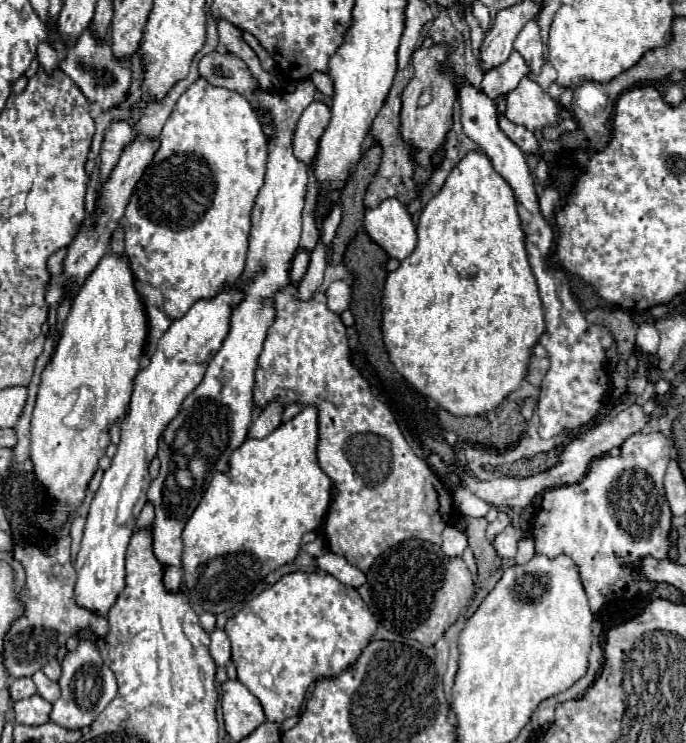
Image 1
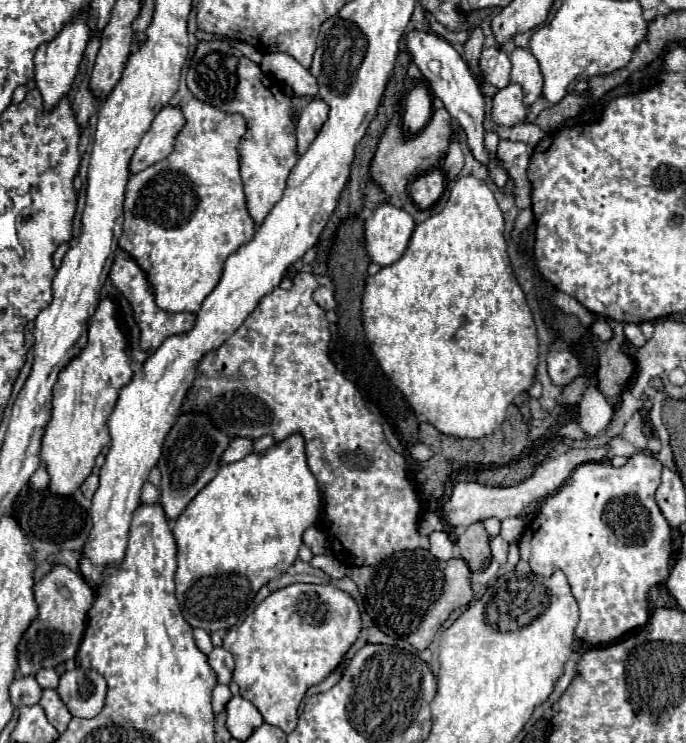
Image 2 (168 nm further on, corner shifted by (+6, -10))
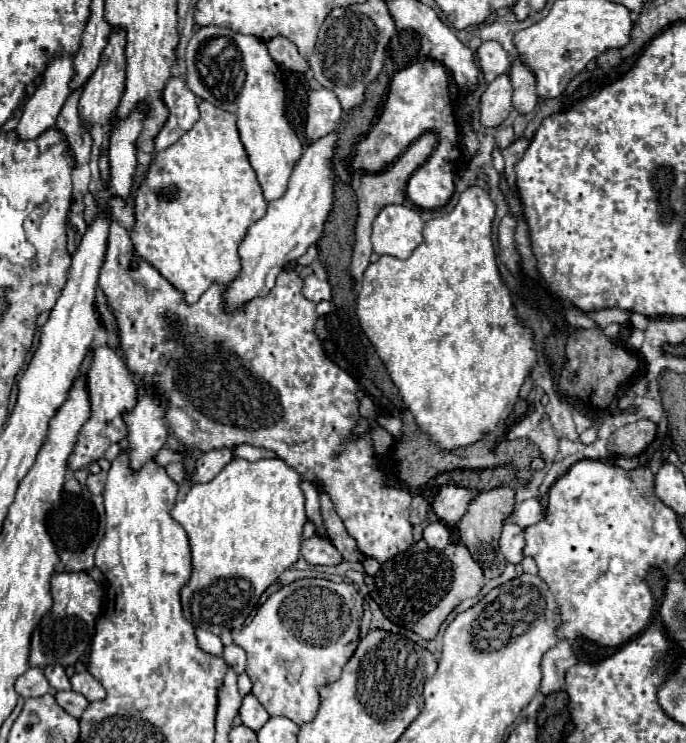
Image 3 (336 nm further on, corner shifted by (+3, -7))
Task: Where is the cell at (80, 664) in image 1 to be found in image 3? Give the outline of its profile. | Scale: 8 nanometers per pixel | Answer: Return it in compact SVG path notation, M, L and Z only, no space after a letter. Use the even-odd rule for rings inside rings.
M75 672L71 676L71 688L79 694L83 694L89 702L103 700L105 698L105 688L89 674L89 672Z

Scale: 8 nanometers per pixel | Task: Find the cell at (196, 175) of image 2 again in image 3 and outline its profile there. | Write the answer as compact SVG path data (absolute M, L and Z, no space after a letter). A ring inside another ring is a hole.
M205 100L199 103L199 112L200 118L189 132L167 150L153 156L143 182L135 192L135 226L131 230L131 242L139 256L155 266L169 284L183 292L185 304L195 304L211 284L229 284L237 276L237 246L247 228L267 212L261 186L239 140L235 126L237 116L215 108Z

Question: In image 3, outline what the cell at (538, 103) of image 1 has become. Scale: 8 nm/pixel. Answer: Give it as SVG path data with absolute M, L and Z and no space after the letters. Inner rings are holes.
M503 74L495 78L481 96L481 124L499 126L513 110L511 96L513 96L513 88L509 76Z

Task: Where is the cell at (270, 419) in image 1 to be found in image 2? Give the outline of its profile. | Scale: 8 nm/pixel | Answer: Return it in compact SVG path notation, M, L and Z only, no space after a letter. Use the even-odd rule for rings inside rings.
M234 439L228 445L228 449L222 453L220 465L228 465L228 463L234 463L234 461L240 461L250 451L252 451L252 441L250 439Z

